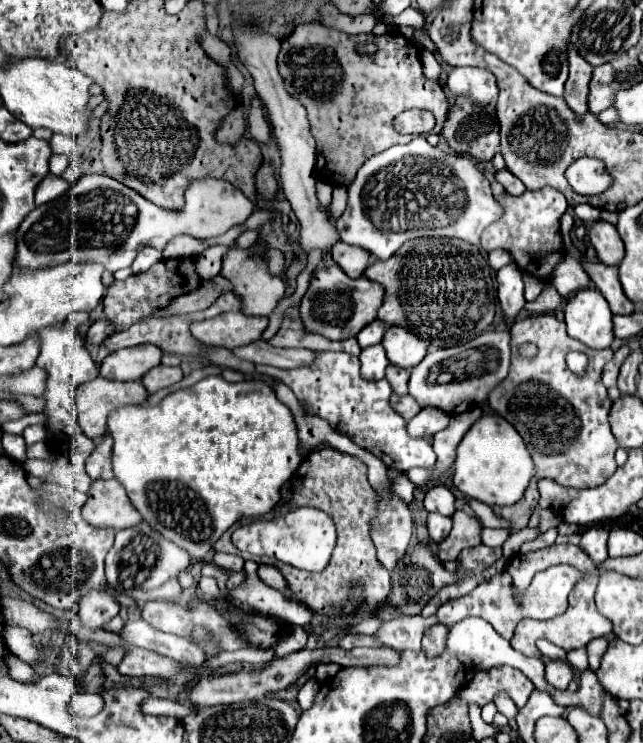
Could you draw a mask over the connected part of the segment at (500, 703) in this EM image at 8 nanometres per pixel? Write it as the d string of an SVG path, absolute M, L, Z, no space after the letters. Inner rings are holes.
M500 691L500 693L496 695L494 703L496 703L498 711L500 711L500 713L504 713L508 719L512 719L512 717L518 713L518 709L516 709L514 701L508 697L508 693L506 693L506 691Z

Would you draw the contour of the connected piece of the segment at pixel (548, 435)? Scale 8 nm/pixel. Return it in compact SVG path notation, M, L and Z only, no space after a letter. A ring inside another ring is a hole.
M530 315L518 319L510 327L510 335L510 373L488 395L490 407L510 421L522 435L538 479L552 479L574 489L602 485L618 467L614 461L618 443L608 423L612 401L600 379L604 365L612 359L612 349L596 351L580 345L580 341L566 333L564 321L558 321L554 315ZM528 341L538 345L536 359L524 359L518 355L518 347ZM570 351L582 351L588 355L588 367L582 377L574 375L566 365L566 355Z

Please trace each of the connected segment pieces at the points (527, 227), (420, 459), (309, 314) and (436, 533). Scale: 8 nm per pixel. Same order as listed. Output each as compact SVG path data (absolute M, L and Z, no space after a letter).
M492 183L492 193L496 201L502 205L504 215L488 225L482 233L480 245L486 251L494 249L506 249L514 263L528 275L534 275L542 283L548 283L552 279L554 267L562 261L564 257L564 243L560 235L560 217L566 213L568 203L566 197L554 189L554 187L544 187L538 191L524 191L522 195L514 197L506 193L498 183Z
M314 351L314 355L316 359L306 367L278 369L272 365L256 365L256 371L278 377L296 393L298 401L306 403L314 411L316 417L326 419L334 431L350 437L358 447L376 455L390 469L406 473L412 467L434 467L436 453L432 443L428 439L410 437L406 431L406 421L388 405L392 389L386 379L364 381L360 377L360 361L354 355L336 351Z
M338 265L322 267L312 275L310 287L300 303L300 319L304 329L310 333L320 333L332 341L356 337L362 327L376 319L376 311L382 305L384 287L366 277L350 279Z
M428 513L426 525L428 525L430 541L440 543L440 541L444 541L444 539L450 535L452 519L450 519L450 517L444 517L444 515L438 515L438 513Z

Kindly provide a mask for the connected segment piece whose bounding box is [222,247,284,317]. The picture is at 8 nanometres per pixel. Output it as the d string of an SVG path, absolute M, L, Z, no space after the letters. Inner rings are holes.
M232 247L224 255L222 275L234 283L234 293L244 301L246 315L270 315L284 297L284 283L268 275L264 259L250 257L250 251Z

